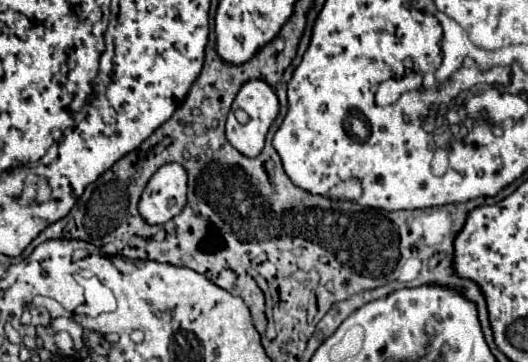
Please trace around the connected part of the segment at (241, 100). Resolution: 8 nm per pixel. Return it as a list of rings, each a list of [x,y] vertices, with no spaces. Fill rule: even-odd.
[[[253,79],[253,81],[243,83],[243,87],[239,89],[239,93],[237,93],[237,97],[235,97],[235,101],[233,101],[233,109],[231,109],[229,117],[227,117],[227,133],[225,133],[225,135],[227,135],[229,143],[231,143],[237,151],[241,151],[243,155],[247,155],[247,157],[259,155],[259,151],[263,149],[263,143],[265,143],[265,135],[267,135],[271,123],[275,121],[277,113],[279,113],[277,95],[275,95],[275,91],[273,91],[265,81]],[[237,107],[241,107],[241,109],[249,115],[249,121],[247,121],[247,123],[239,123],[239,121],[235,119],[233,111],[235,111]]]

